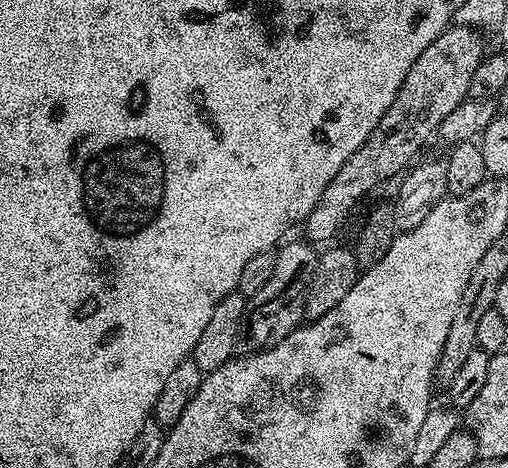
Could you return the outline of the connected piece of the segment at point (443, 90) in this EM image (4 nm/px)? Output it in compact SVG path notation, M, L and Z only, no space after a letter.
M457 23L445 28L441 36L434 38L434 42L418 54L418 62L410 66L410 74L406 74L406 82L402 82L394 102L390 102L390 110L382 114L382 122L378 122L370 138L346 158L342 170L330 178L330 186L322 190L322 198L318 198L314 210L310 210L302 222L303 235L309 241L330 239L347 220L356 203L391 176L399 177L421 155L420 147L431 136L437 135L442 118L468 99L470 78L486 55L484 40L480 36L483 35L477 29Z

